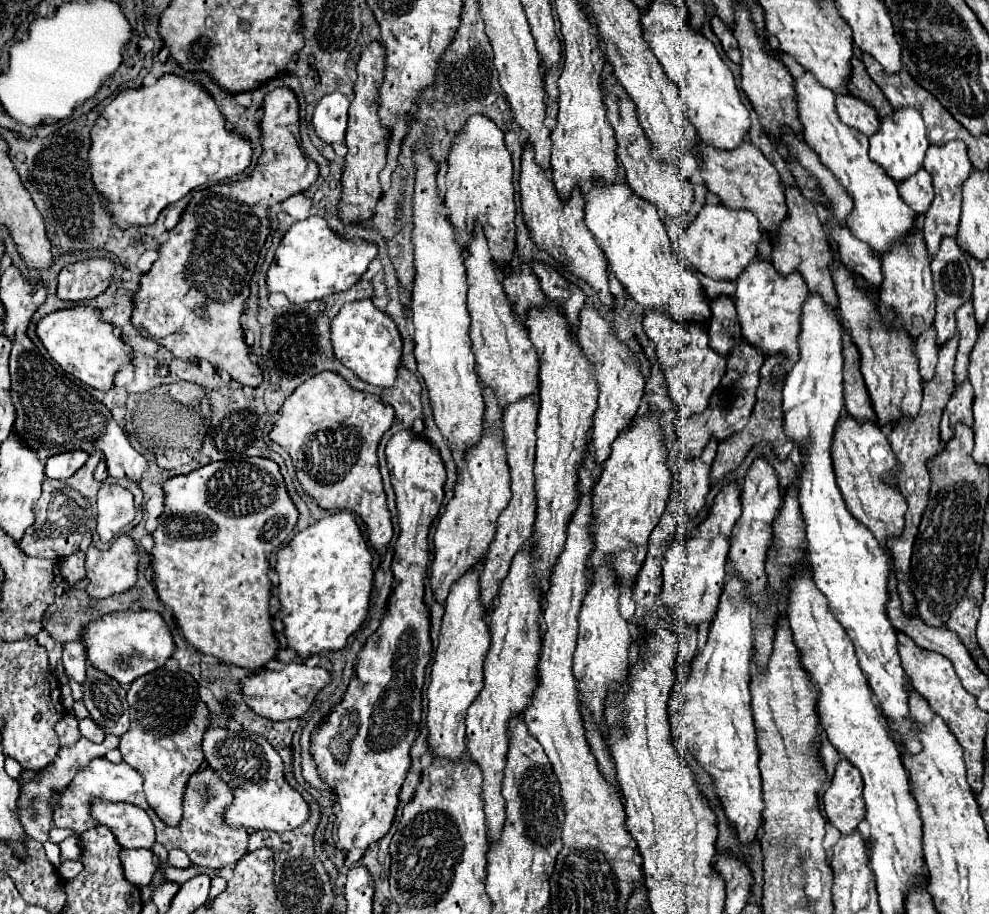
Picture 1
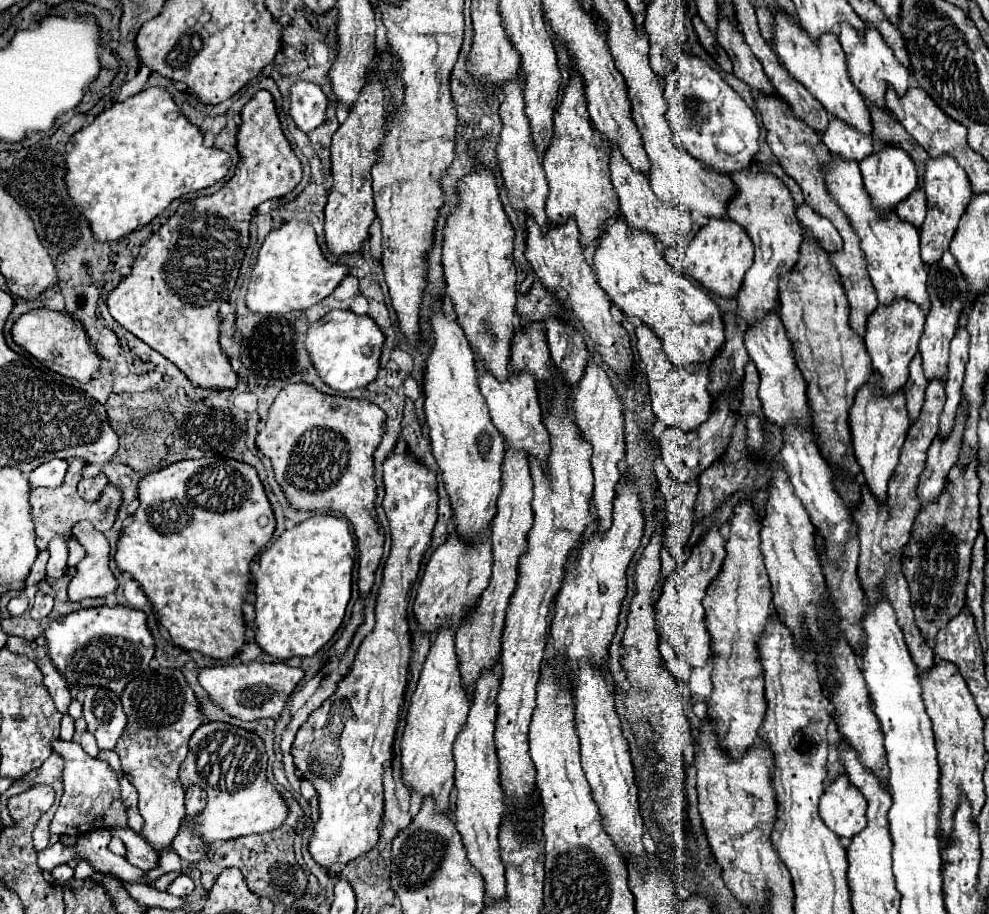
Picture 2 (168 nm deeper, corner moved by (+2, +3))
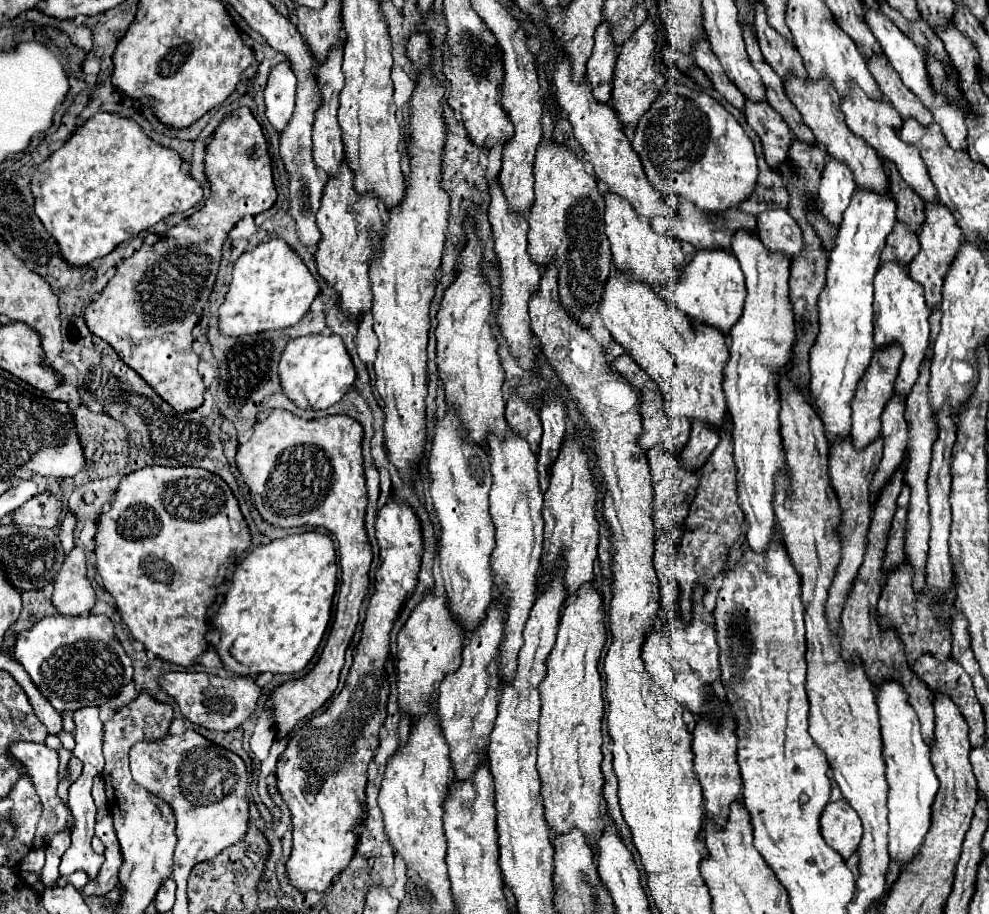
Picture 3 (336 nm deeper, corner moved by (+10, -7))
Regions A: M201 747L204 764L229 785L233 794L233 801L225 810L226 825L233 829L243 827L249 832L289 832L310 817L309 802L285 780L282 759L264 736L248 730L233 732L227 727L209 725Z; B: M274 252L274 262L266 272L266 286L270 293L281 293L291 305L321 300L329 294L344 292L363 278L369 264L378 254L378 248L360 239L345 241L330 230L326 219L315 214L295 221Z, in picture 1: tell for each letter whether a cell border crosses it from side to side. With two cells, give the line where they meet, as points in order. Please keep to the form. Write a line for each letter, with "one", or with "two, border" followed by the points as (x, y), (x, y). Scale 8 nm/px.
A: one
B: one

